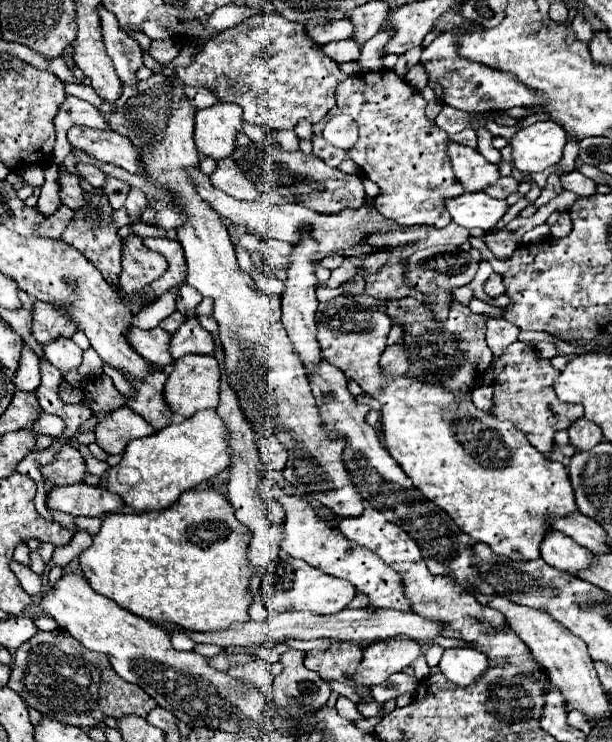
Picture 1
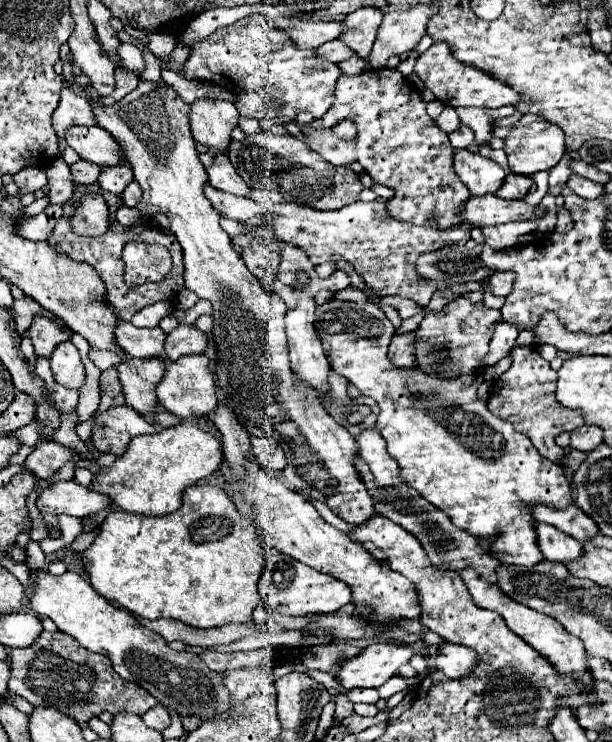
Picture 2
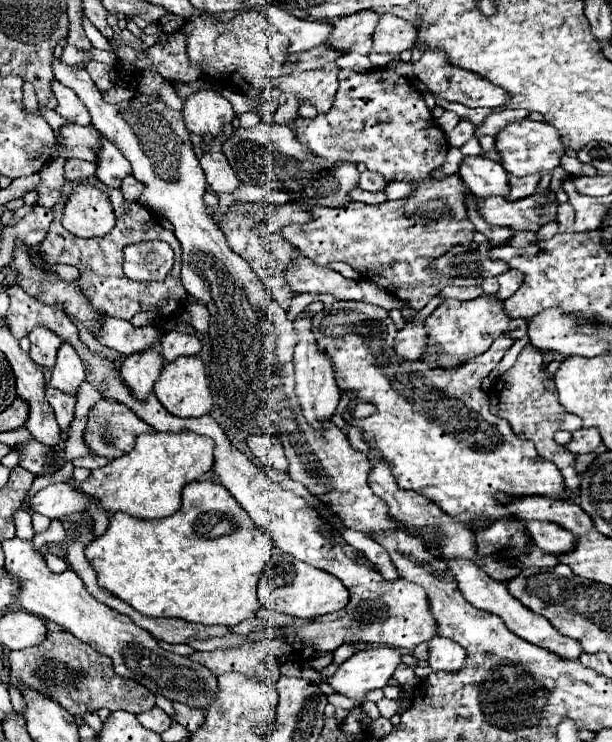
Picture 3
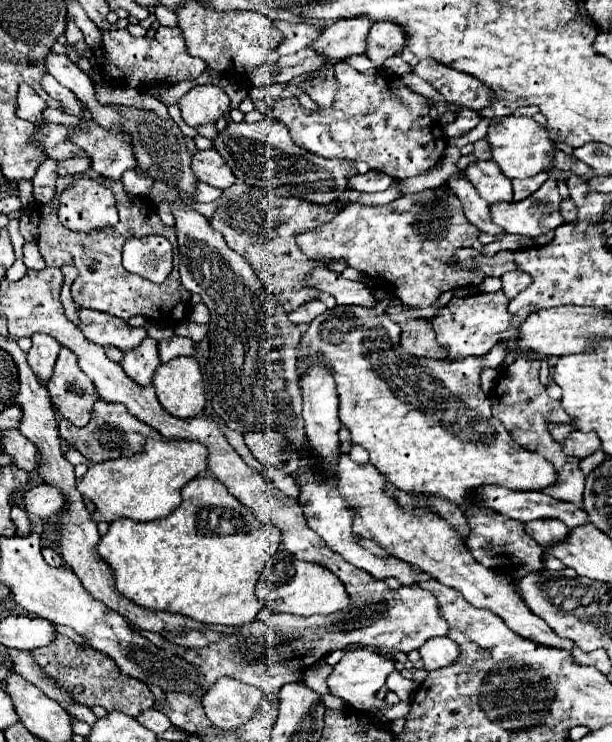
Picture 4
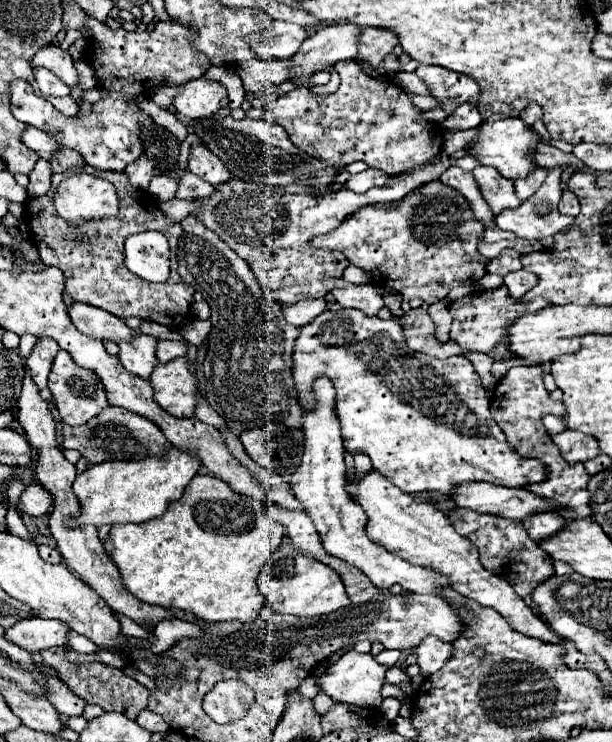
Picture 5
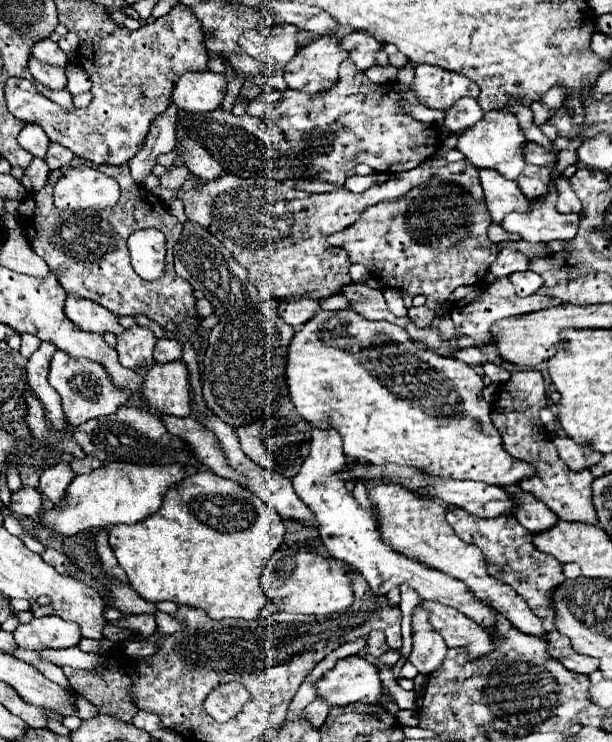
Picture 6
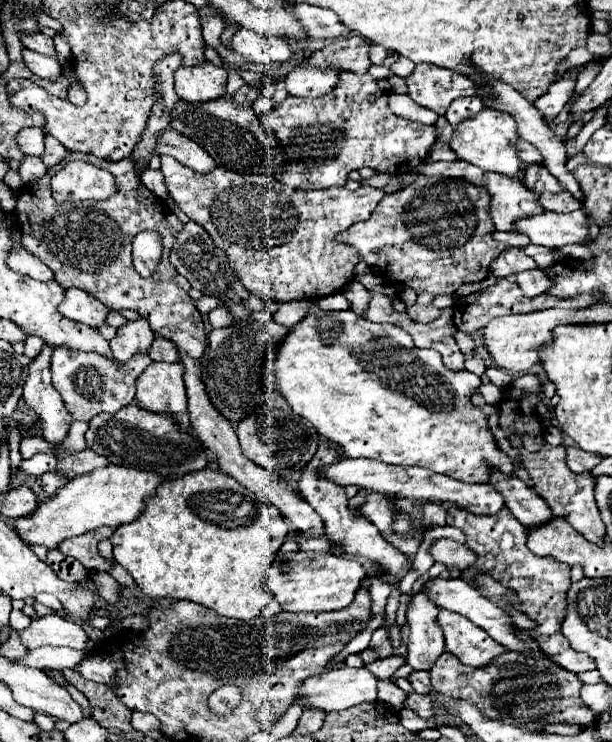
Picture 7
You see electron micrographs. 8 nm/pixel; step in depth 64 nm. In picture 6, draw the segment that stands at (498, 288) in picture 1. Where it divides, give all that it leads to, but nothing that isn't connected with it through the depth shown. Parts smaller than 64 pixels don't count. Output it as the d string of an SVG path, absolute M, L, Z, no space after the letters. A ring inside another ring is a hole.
M530 270L514 272L508 276L508 280L512 282L516 296L530 296L540 288L540 284L544 284L544 280L540 280L540 276L536 272L530 272Z

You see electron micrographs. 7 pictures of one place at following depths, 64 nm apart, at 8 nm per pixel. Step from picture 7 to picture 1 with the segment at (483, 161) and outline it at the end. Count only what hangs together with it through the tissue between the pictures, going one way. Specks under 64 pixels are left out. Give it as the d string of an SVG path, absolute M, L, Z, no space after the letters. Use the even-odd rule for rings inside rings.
M554 120L536 122L518 130L510 144L514 166L522 174L544 172L548 166L560 162L566 144L566 132Z

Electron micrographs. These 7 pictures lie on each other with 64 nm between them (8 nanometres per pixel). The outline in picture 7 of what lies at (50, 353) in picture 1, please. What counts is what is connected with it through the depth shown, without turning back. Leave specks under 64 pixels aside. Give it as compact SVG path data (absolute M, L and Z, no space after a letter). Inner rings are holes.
M54 348L52 352L52 386L60 392L66 410L72 414L72 420L92 420L100 412L118 412L120 408L132 404L136 394L136 378L150 364L150 356L136 356L128 364L112 364L104 356L94 356L86 352L68 352L68 348Z

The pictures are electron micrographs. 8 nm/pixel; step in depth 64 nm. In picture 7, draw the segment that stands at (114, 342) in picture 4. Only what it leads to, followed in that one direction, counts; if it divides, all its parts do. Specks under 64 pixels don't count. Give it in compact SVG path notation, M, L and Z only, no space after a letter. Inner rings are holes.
M68 288L66 290L66 298L60 304L60 312L80 324L86 324L90 328L100 328L106 326L106 316L108 316L108 308L104 308L104 304L100 304L96 298L88 296L88 292L80 292L78 288Z

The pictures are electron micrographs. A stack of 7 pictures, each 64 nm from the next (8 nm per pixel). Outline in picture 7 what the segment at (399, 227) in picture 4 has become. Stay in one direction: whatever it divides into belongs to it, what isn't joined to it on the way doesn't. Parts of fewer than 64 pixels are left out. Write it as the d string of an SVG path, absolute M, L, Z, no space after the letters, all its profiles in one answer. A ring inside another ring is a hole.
M422 176L420 180L416 180L416 184L388 194L368 220L352 224L352 228L348 228L344 234L338 234L336 240L354 248L358 252L358 258L366 262L370 270L388 274L388 280L392 280L396 288L414 288L416 294L428 292L432 296L452 294L462 284L484 280L488 276L490 262L502 250L506 250L506 244L496 242L490 236L494 232L494 224L488 216L488 208L490 204L486 188L476 188L464 180L454 178Z

